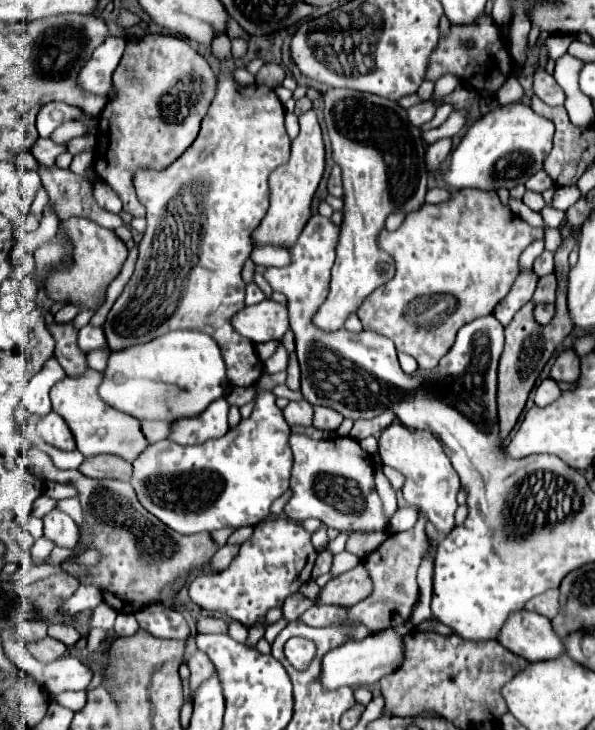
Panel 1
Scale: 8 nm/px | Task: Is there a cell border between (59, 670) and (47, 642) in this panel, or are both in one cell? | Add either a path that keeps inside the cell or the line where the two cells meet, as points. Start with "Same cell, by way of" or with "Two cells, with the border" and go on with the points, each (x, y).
Two cells, with the border (30, 653), (34, 656), (34, 659), (41, 661), (43, 664), (52, 664), (54, 661), (60, 660), (63, 656), (68, 654)

